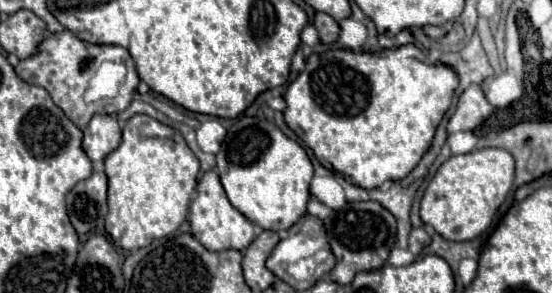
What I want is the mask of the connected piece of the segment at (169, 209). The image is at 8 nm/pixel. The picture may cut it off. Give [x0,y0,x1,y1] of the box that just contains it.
[105,115,199,251]

